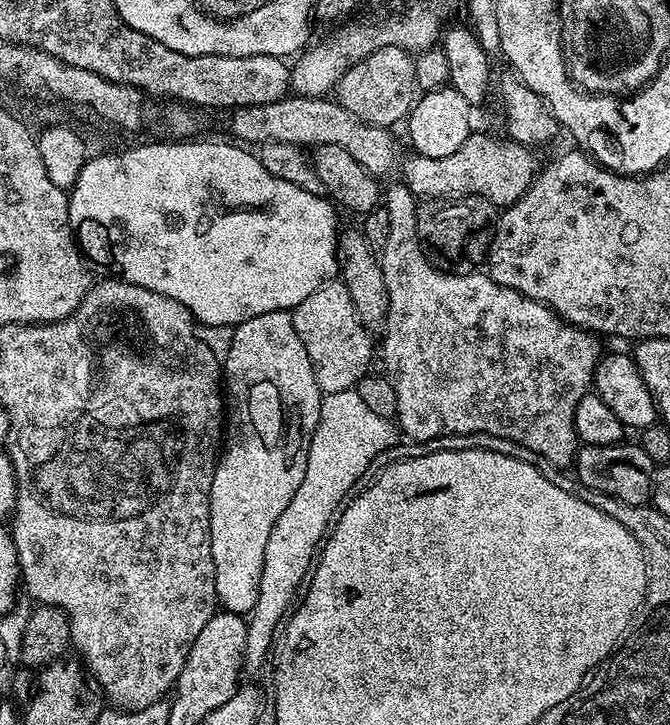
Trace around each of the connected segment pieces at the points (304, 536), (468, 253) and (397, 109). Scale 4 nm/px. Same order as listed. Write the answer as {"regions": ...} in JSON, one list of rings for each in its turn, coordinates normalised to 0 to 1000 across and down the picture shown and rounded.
{"regions":[[[[531,539],[491,541],[479,550],[475,588],[460,617],[457,654],[451,654],[451,665],[445,676],[439,676],[433,698],[421,703],[415,720],[409,720],[409,731],[403,731],[385,830],[379,830],[379,841],[367,850],[370,873],[364,919],[370,930],[382,928],[399,913],[400,903],[404,899],[407,903],[415,873],[449,826],[475,763],[510,697],[521,688],[524,673],[552,651],[558,632],[593,610],[593,586],[555,570]]],[[[696,270],[690,276],[636,276],[622,286],[618,323],[649,370],[658,375],[697,378],[724,363],[742,302],[742,283],[718,270]]],[[[570,63],[558,69],[558,74],[546,74],[546,80],[510,102],[499,123],[501,142],[522,152],[522,157],[540,163],[549,171],[578,178],[607,161],[622,132],[616,73],[594,63]]]]}

